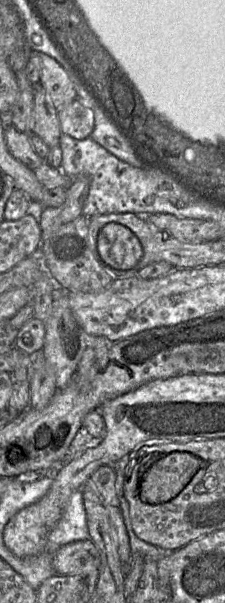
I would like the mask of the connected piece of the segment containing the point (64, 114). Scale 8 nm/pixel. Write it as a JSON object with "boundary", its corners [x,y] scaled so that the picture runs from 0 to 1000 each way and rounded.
{"boundary":[[[338,163],[324,169],[253,184],[276,221],[329,231],[391,229],[418,212],[418,187]]]}

